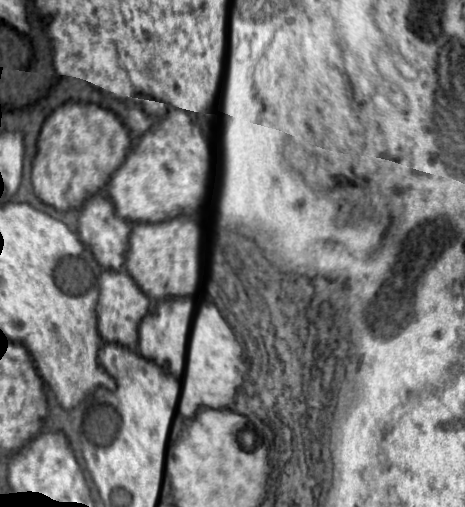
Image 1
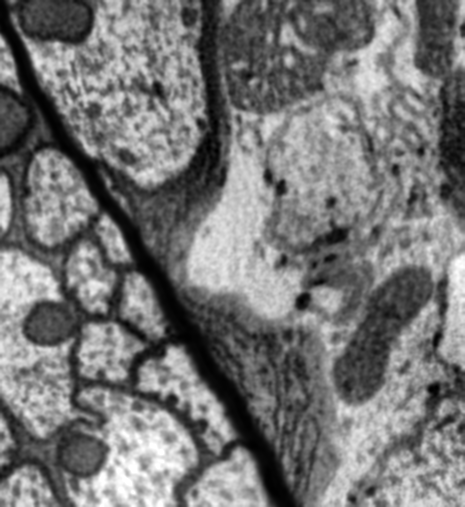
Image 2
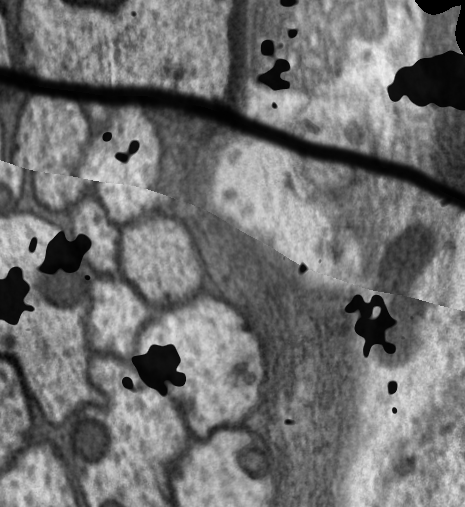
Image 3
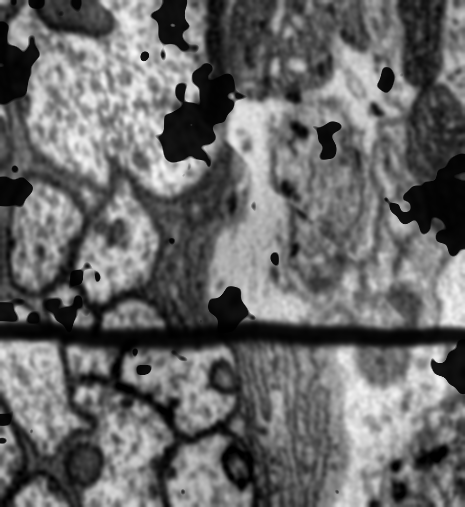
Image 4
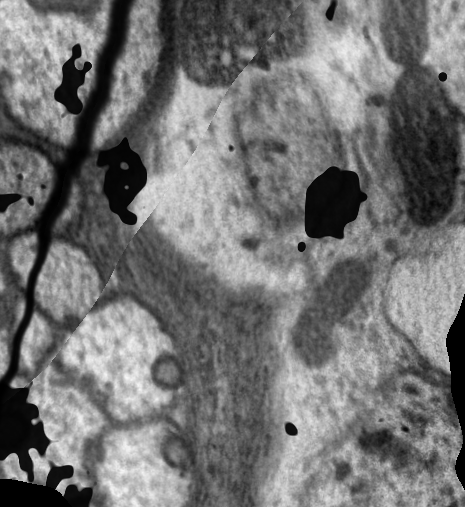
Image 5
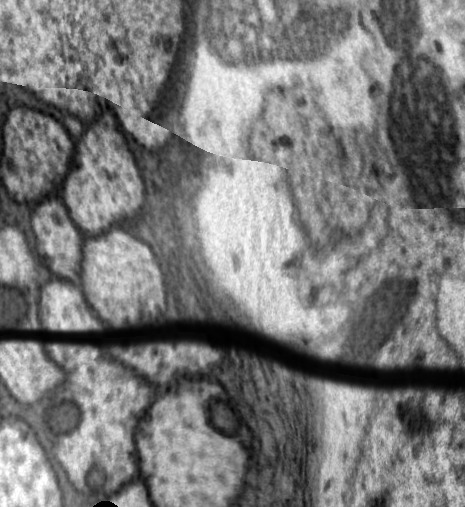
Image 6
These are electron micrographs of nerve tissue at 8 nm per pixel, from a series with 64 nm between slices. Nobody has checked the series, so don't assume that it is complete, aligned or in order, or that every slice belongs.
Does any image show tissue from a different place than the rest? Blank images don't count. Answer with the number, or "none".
none

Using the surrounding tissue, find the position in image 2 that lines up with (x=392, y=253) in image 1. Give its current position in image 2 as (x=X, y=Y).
(x=365, y=312)

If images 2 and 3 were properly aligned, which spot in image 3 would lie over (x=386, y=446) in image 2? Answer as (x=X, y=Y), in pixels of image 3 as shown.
(x=428, y=416)

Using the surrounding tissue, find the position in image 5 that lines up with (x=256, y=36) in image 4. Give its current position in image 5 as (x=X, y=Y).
(x=207, y=24)

